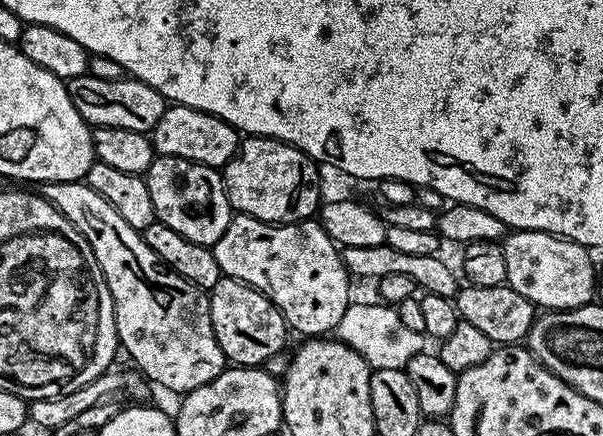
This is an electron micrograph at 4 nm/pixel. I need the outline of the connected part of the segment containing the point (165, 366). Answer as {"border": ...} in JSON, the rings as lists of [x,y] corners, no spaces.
{"border":[[[44,182],[39,185],[38,191],[41,196],[52,203],[57,210],[70,222],[74,222],[74,226],[86,238],[86,242],[90,242],[90,250],[94,250],[94,258],[98,258],[98,266],[102,270],[102,274],[106,278],[106,286],[112,295],[112,305],[114,306],[114,314],[116,315],[116,338],[122,345],[130,350],[131,363],[135,365],[139,371],[148,377],[149,381],[161,383],[170,386],[172,390],[180,393],[189,392],[198,386],[202,386],[206,382],[214,379],[218,373],[224,371],[226,361],[222,350],[218,346],[218,342],[214,338],[214,326],[210,322],[210,310],[208,309],[208,297],[201,289],[196,288],[186,278],[182,278],[177,272],[171,272],[166,265],[158,258],[158,254],[154,254],[154,250],[150,250],[150,246],[146,246],[143,235],[135,232],[134,229],[122,219],[122,214],[118,214],[118,210],[114,210],[114,206],[110,206],[110,202],[106,202],[106,198],[102,198],[102,194],[98,194],[87,182]]]}

